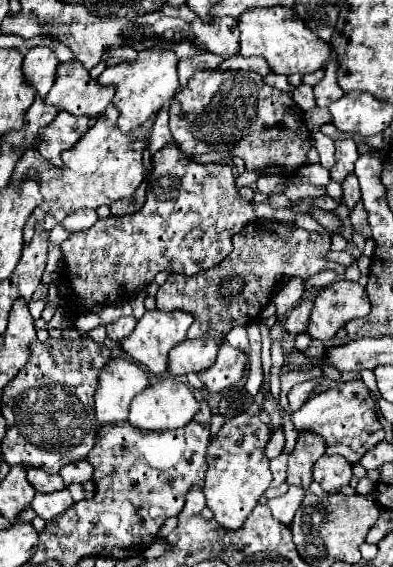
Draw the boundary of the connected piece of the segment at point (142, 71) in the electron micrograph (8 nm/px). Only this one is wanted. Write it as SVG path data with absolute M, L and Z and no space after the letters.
M147 49L137 55L131 63L119 63L113 67L107 67L99 79L99 85L115 85L115 97L113 105L119 109L119 131L123 135L129 135L133 129L137 129L141 123L145 123L151 115L155 115L165 103L169 103L175 95L175 89L179 87L177 79L177 57L171 51L159 51L159 49Z

